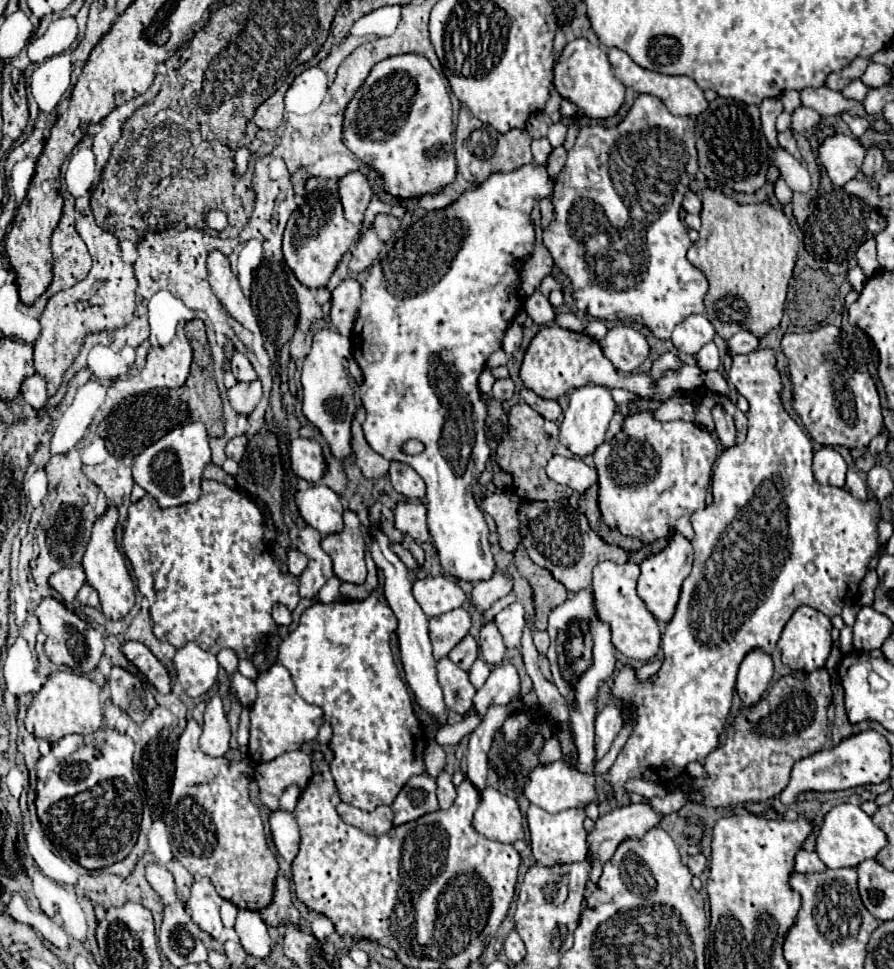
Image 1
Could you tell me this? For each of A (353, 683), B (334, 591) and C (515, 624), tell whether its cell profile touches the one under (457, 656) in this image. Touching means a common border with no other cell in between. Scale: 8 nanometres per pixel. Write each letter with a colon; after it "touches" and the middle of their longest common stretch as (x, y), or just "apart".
A: apart
B: apart
C: apart

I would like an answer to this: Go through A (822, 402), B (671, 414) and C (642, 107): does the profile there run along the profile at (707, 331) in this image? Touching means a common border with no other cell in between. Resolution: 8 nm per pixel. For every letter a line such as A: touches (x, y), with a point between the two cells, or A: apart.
A: apart
B: apart
C: touches (683, 319)

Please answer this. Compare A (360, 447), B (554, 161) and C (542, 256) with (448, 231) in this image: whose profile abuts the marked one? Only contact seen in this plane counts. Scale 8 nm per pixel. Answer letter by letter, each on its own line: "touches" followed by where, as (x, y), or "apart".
A: touches (365, 437)
B: touches (548, 175)
C: touches (533, 225)

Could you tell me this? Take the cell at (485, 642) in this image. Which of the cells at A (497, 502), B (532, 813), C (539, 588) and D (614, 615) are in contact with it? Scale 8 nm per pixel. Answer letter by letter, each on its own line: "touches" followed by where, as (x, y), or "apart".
A: apart
B: apart
C: apart
D: apart

